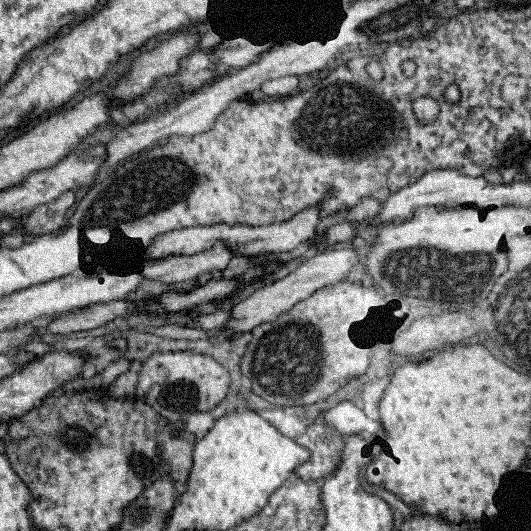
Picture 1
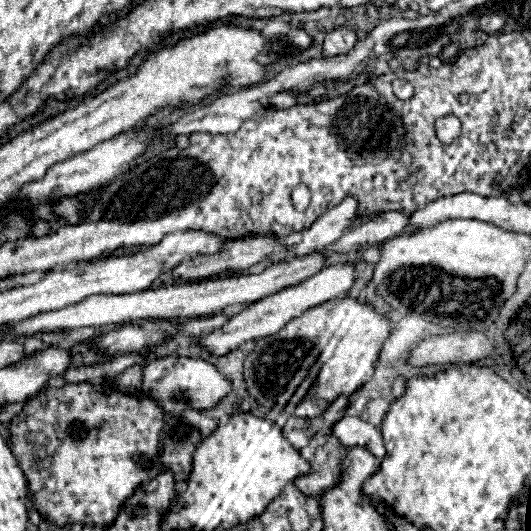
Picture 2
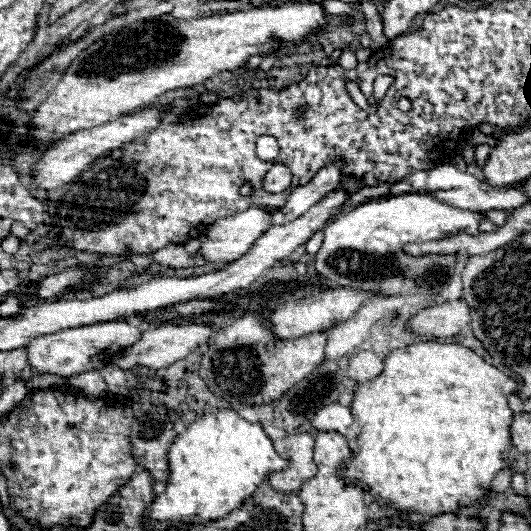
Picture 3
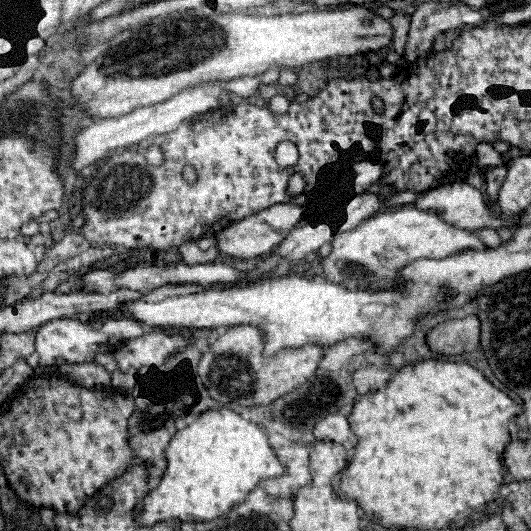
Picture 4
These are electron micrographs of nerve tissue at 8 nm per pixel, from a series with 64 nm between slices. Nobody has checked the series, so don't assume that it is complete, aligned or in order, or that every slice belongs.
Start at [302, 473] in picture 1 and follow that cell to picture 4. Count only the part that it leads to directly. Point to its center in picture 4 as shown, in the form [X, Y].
[294, 457]

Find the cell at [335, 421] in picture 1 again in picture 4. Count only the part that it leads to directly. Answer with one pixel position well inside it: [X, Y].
[335, 428]

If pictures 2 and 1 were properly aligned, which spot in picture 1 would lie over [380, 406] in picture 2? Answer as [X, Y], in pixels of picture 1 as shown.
[376, 392]

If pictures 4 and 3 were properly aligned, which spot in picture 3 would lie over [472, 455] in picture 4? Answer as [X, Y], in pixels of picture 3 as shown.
[476, 434]

